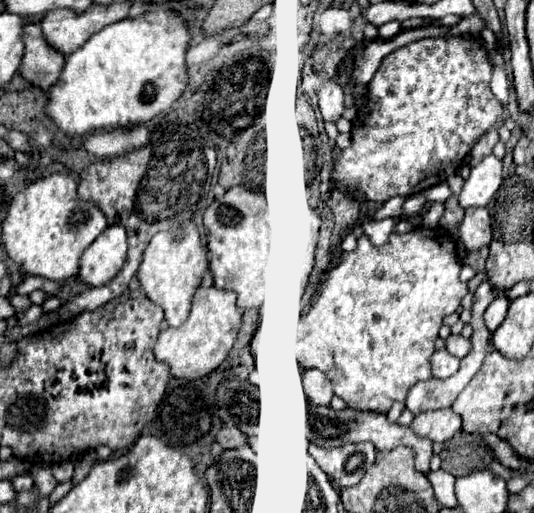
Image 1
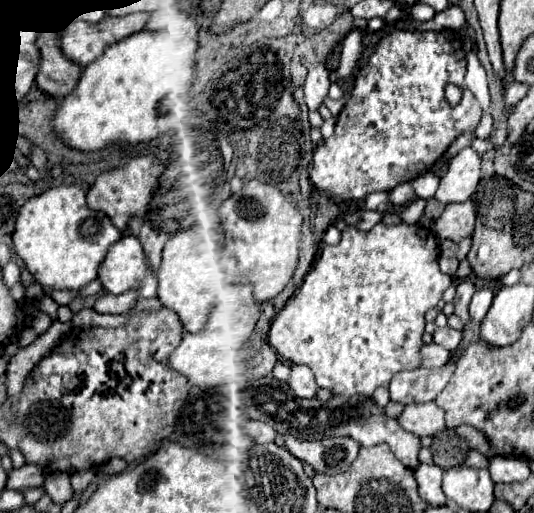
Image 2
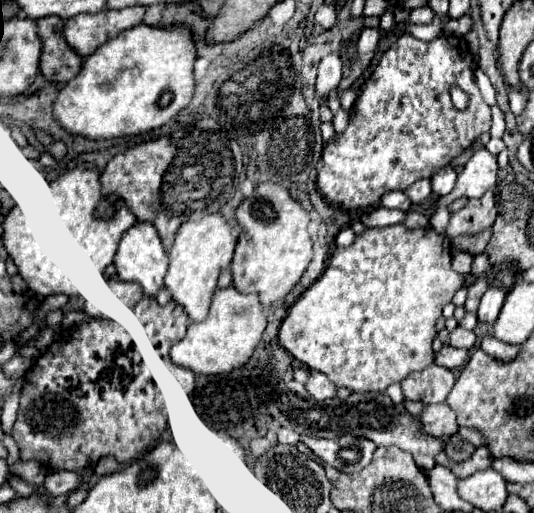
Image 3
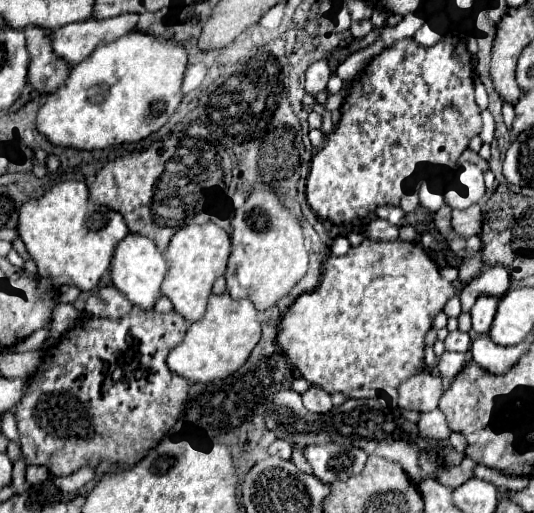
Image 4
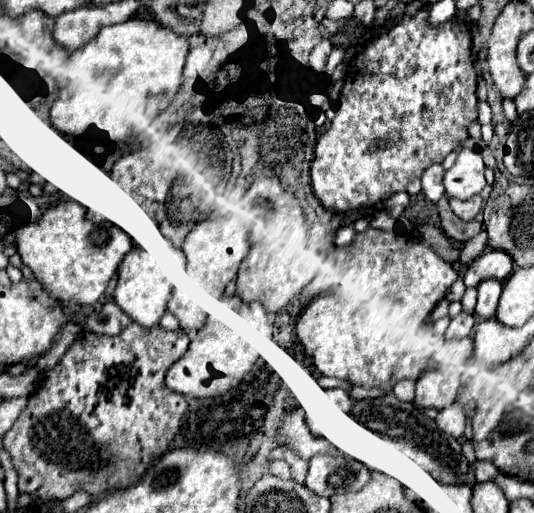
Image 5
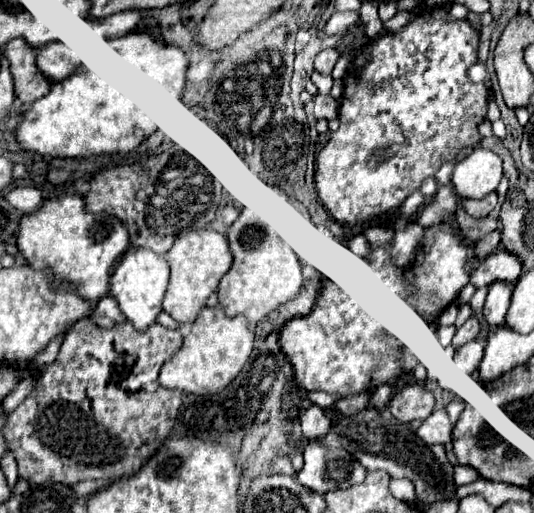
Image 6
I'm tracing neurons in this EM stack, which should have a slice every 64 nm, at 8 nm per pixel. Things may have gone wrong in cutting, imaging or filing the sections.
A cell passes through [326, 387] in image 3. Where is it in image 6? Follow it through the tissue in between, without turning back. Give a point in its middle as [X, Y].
[315, 425]

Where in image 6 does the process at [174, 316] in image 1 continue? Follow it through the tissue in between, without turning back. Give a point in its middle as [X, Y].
[198, 262]

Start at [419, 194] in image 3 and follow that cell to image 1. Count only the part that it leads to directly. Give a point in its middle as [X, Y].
[415, 205]

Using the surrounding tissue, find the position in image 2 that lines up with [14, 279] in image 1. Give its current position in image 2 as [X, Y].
[26, 287]

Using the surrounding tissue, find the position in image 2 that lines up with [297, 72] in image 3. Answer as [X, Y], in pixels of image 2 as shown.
[285, 73]

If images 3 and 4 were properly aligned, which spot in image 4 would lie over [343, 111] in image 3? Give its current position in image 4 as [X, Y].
[331, 120]

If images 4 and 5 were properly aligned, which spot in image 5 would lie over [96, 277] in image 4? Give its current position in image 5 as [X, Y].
[95, 291]

